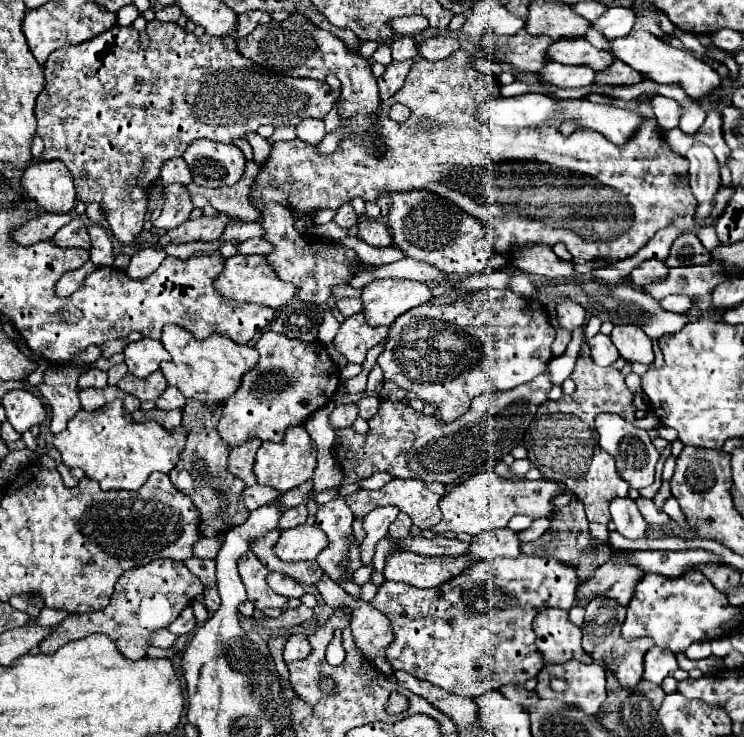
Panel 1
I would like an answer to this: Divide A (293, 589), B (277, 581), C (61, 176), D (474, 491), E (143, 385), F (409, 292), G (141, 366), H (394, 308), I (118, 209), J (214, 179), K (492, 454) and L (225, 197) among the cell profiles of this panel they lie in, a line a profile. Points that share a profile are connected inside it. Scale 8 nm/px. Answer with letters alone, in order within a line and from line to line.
A B
C
D
E
F H
G
I
J
K
L

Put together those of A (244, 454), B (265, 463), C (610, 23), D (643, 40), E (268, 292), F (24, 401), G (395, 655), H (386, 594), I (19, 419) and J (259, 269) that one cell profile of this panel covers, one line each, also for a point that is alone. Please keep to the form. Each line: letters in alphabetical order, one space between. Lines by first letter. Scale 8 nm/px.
A
B
C
D
E J
F I
G H

